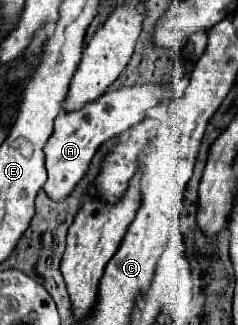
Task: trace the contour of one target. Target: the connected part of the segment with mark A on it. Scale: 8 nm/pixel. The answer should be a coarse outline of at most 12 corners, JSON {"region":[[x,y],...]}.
{"region":[[181,81],[107,91],[59,113],[45,193],[67,199],[97,149],[139,123]]}

